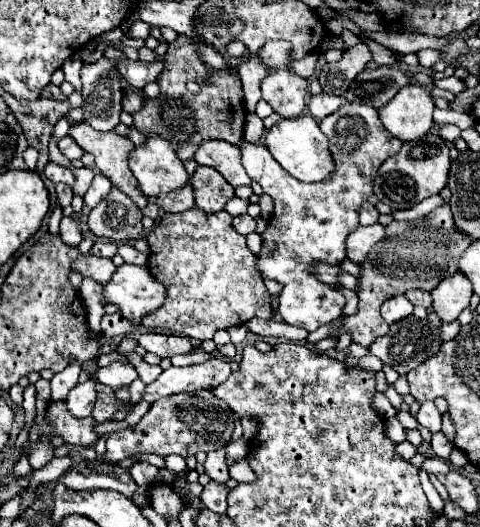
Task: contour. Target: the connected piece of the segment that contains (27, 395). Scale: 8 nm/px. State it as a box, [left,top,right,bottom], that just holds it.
[24,384,36,428]

